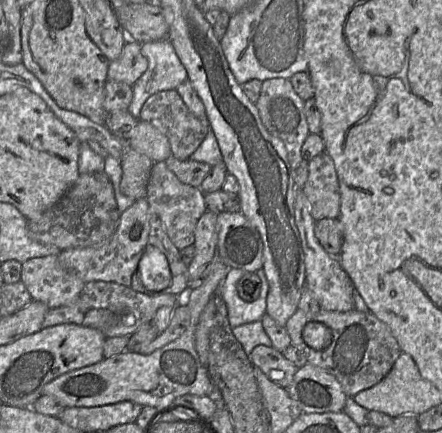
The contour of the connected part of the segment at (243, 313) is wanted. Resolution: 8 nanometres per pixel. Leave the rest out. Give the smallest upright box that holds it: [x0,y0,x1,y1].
[222,268,269,328]

